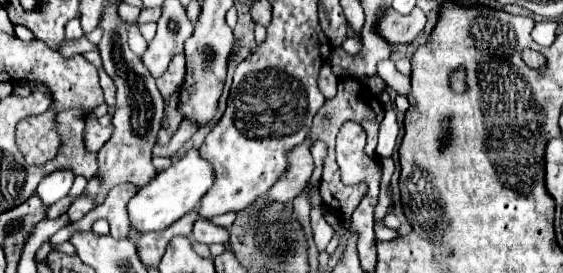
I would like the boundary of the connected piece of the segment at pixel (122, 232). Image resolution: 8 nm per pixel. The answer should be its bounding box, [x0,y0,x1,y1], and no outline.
[50,184,133,250]

